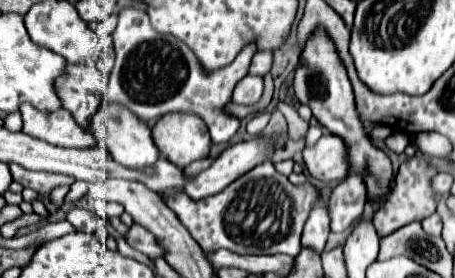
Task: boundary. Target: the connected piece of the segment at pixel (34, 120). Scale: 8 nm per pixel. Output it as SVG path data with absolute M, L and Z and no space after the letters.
M24 104L24 108L20 108L20 114L24 118L22 132L36 136L48 144L64 148L90 148L96 144L96 138L84 132L68 110L46 114L32 108L32 104Z

